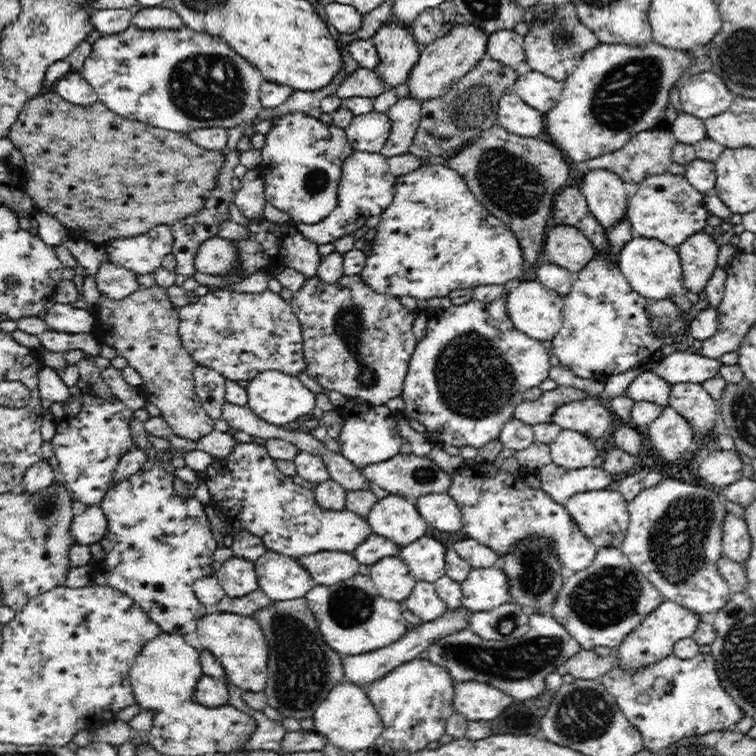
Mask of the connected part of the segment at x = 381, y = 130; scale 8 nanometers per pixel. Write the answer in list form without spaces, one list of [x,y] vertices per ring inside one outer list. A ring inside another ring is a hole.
[[[372,111],[355,116],[345,128],[348,140],[356,151],[381,153],[391,131],[387,113]]]

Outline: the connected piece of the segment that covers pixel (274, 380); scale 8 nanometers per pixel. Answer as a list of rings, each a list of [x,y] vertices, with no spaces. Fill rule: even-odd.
[[[265,370],[249,381],[247,406],[268,424],[284,426],[289,422],[309,418],[315,406],[315,394],[296,376],[278,370]]]

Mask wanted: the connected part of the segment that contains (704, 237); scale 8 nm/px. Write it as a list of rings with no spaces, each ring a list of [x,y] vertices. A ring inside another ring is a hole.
[[[702,231],[687,238],[676,249],[681,258],[686,291],[697,294],[705,292],[716,268],[719,246],[711,235]]]

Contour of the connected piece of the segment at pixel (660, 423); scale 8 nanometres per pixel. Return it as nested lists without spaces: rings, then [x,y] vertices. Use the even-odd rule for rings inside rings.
[[[670,405],[662,409],[660,416],[648,424],[647,429],[649,447],[668,464],[692,455],[693,427]]]

